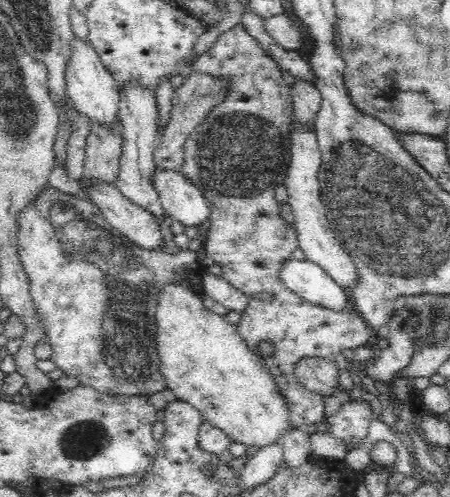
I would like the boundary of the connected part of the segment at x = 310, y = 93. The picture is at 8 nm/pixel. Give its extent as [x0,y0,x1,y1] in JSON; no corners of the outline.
[289,79,322,127]

